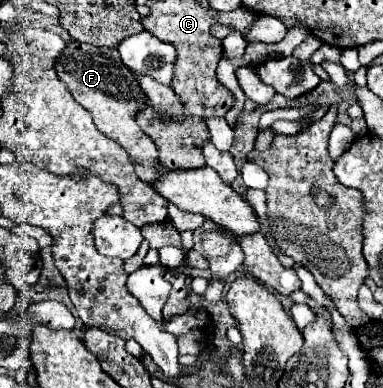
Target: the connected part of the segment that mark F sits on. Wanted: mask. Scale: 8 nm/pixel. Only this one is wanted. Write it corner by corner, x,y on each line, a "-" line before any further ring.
70,40
60,58
56,60
56,74
60,76
60,80
64,80
74,100
90,112
96,128
108,138
116,140
128,152
136,176
146,182
156,180
158,172
162,170
158,162
158,150
134,120
136,110
146,106
146,96
140,90
134,74
120,62
118,50
76,44
74,40

